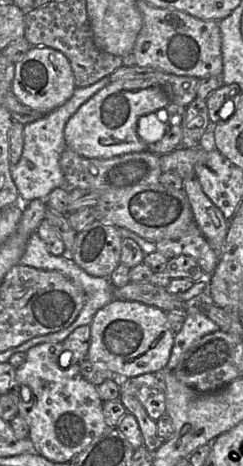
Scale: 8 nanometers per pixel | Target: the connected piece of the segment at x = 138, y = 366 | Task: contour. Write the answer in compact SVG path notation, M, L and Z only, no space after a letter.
M119 299L96 312L90 323L90 333L86 359L103 364L118 379L163 369L169 361L175 336L164 310L138 301Z

